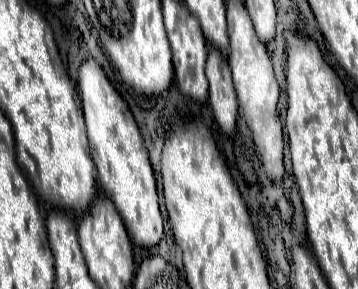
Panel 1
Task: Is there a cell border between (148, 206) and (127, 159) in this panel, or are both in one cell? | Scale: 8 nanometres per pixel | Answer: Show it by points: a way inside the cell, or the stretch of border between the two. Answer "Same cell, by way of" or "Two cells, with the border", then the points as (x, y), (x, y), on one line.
Same cell, by way of (123, 162)

